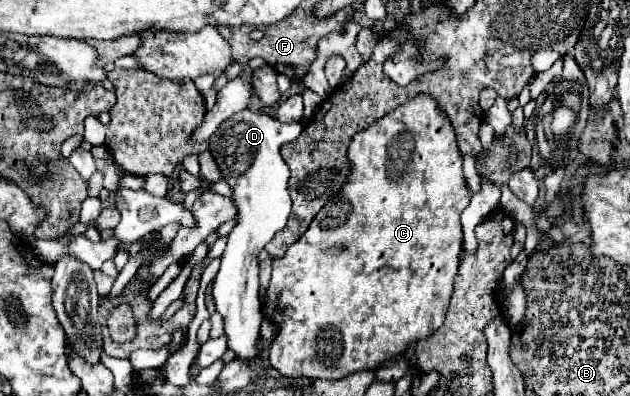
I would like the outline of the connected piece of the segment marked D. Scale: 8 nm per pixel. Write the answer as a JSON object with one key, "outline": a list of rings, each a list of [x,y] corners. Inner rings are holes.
{"outline":[[[242,109],[234,113],[218,131],[210,137],[210,153],[234,193],[238,209],[236,225],[228,235],[228,245],[222,253],[220,271],[212,283],[212,299],[216,311],[224,317],[224,329],[228,347],[236,351],[238,359],[250,359],[256,355],[256,339],[262,323],[262,301],[258,299],[258,253],[274,237],[276,231],[286,227],[292,201],[288,195],[290,169],[280,157],[280,147],[294,141],[302,133],[302,123],[280,123],[278,119]]]}

